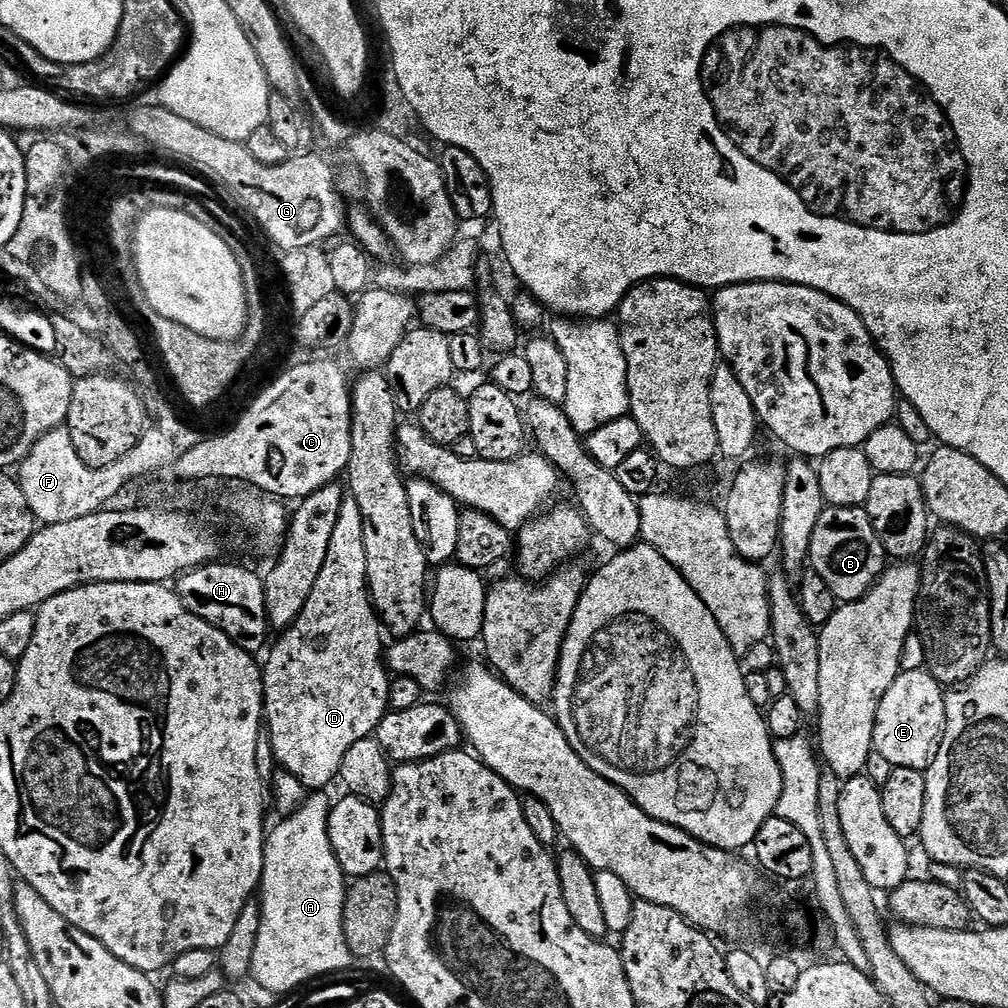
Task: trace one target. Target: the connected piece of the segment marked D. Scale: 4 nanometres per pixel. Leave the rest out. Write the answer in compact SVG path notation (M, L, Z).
M345 495L342 506L338 510L338 522L334 525L334 534L330 537L330 550L326 550L326 562L322 566L322 574L318 574L318 582L314 582L314 590L310 590L310 598L306 598L306 606L300 617L279 633L280 641L271 645L272 653L268 661L263 661L264 674L264 718L266 729L273 742L273 753L276 755L276 763L281 769L297 776L309 790L327 789L327 784L339 777L342 758L354 746L354 742L362 742L369 739L375 733L378 722L390 711L388 707L388 695L392 681L386 667L386 640L380 637L382 625L380 618L372 606L372 598L368 591L368 571L366 570L366 542L364 541L364 523L362 522L362 510L358 510L358 502L354 502L352 495Z

